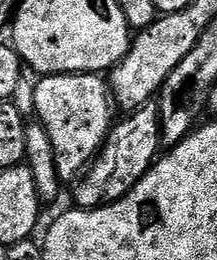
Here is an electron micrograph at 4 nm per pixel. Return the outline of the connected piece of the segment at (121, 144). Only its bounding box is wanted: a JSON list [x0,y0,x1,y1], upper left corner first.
[74,103,163,209]

